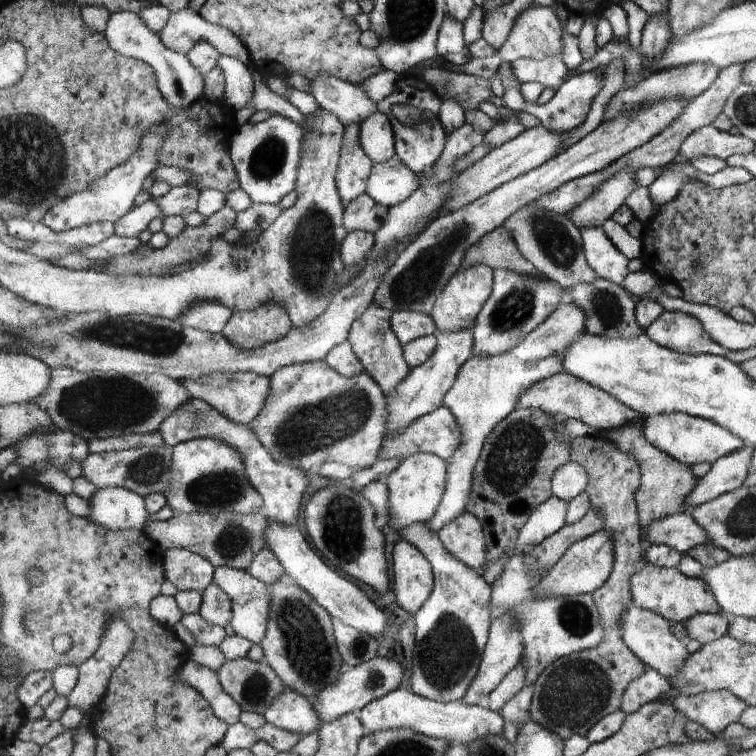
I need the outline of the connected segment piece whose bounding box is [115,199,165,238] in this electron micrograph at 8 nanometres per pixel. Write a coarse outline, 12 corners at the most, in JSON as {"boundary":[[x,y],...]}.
{"boundary":[[155,199],[115,223],[117,235],[137,237],[165,218]]}

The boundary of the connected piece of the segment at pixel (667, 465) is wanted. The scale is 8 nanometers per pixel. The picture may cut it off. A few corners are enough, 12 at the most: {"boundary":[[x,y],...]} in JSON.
{"boundary":[[625,425],[602,437],[638,460],[635,494],[642,530],[687,514],[699,478],[655,448],[644,428]]}

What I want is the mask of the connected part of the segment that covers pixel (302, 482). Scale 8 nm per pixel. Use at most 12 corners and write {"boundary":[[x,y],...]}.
{"boundary":[[191,398],[158,431],[173,447],[199,438],[241,452],[273,522],[297,526],[312,473],[281,464],[249,424]]}

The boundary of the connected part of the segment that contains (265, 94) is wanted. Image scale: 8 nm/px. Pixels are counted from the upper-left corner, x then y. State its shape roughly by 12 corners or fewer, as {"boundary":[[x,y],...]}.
{"boundary":[[256,75],[249,108],[284,116],[302,129],[305,115]]}

